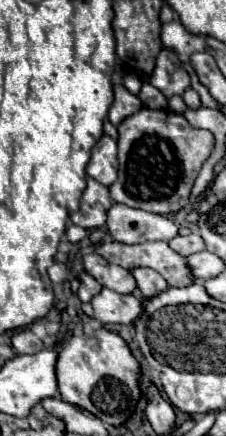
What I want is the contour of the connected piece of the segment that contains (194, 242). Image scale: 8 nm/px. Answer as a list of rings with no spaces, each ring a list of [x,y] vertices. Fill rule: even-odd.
[[[188,234],[188,236],[176,236],[172,238],[170,242],[170,248],[174,252],[178,252],[180,256],[192,256],[196,252],[202,252],[206,246],[204,246],[204,240],[200,238],[200,234]]]

